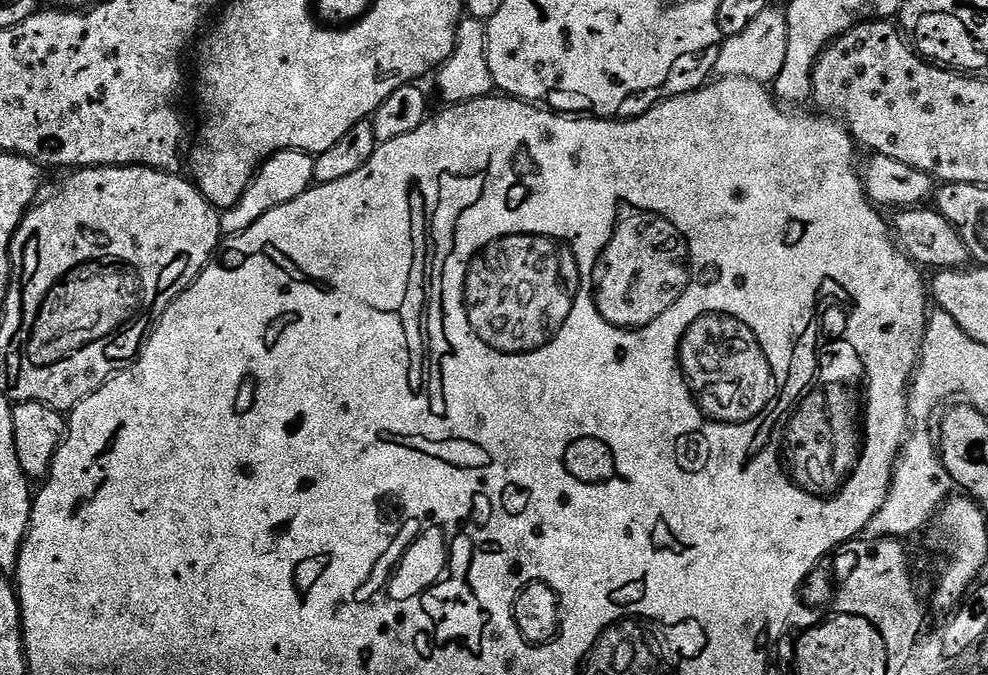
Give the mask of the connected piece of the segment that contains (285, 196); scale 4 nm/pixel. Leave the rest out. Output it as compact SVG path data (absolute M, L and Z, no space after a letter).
M285 148L269 156L260 169L253 176L252 181L246 186L242 198L234 202L234 206L220 212L221 237L231 238L250 230L262 214L270 214L278 206L286 206L286 202L294 202L314 184L314 156L310 152L300 152L297 148Z

